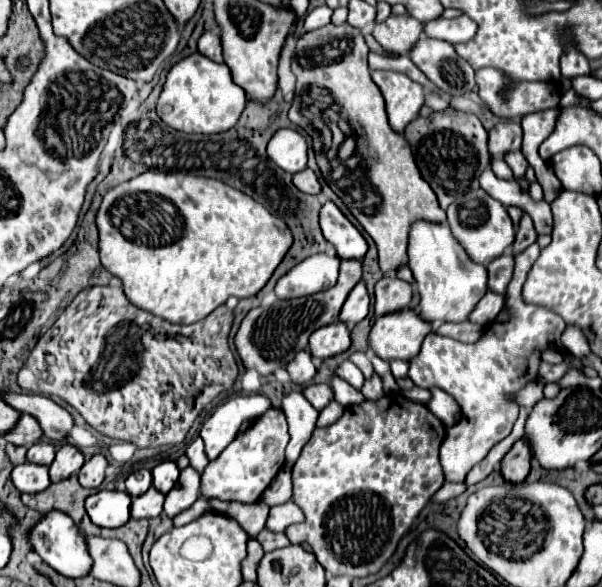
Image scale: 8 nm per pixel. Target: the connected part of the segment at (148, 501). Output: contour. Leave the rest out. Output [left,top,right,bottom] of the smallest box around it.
[132,488,164,518]

